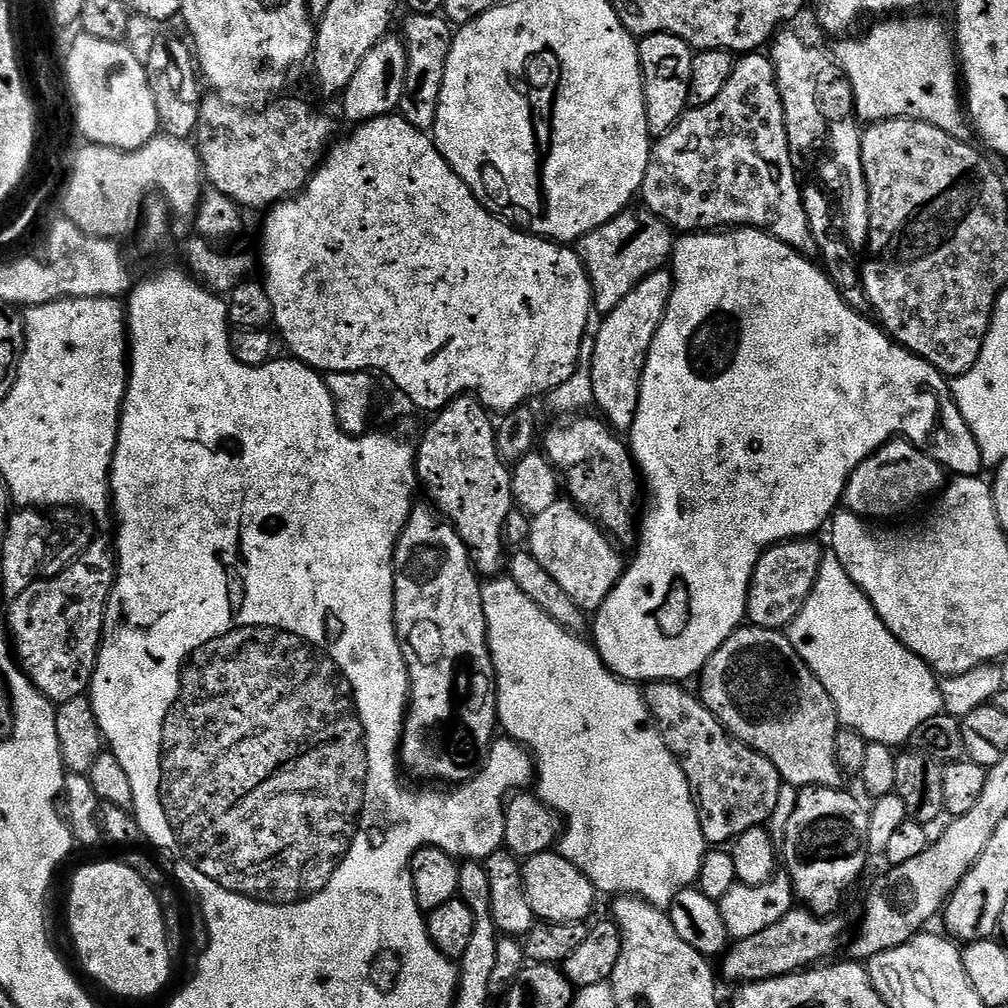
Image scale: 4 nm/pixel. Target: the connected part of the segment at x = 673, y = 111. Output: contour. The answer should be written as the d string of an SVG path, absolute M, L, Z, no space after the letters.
M669 32L650 34L638 44L640 50L640 73L644 79L644 101L648 135L653 138L665 136L684 117L690 105L690 66L694 50L682 38Z

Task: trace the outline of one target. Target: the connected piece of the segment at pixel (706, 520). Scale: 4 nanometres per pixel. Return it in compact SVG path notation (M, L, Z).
M737 228L735 230L709 230L706 232L698 232L695 234L684 234L675 241L672 258L670 261L670 271L672 274L672 297L668 303L666 314L662 318L662 322L658 326L658 334L654 334L654 342L648 351L646 358L646 366L642 374L642 382L640 383L640 397L638 398L638 414L634 418L634 426L630 429L630 451L632 459L635 460L637 469L642 477L643 483L646 485L646 511L643 513L642 519L638 524L638 543L635 545L636 557L625 567L624 573L620 576L620 581L614 586L614 590L610 590L610 594L606 598L606 602L602 602L602 606L597 608L594 613L594 619L590 624L590 636L594 641L594 647L600 654L600 661L608 667L621 680L629 682L651 682L653 680L674 680L677 682L688 682L688 679L699 677L703 673L706 662L716 651L718 646L722 646L722 642L726 642L726 638L730 638L736 632L736 629L745 623L748 607L746 606L746 598L748 597L748 587L750 586L750 578L754 574L754 566L758 566L758 558L762 558L762 554L767 548L772 548L776 544L783 544L786 540L799 540L801 538L811 537L816 534L820 527L827 525L831 521L834 513L841 507L844 499L844 491L848 485L850 474L854 474L854 470L862 463L867 456L873 456L883 444L887 444L889 440L903 438L910 441L915 448L921 448L926 455L934 458L934 462L938 462L946 469L953 477L957 476L980 476L985 467L984 455L978 450L978 442L974 442L974 434L970 430L970 426L966 426L966 418L962 418L962 410L958 410L958 406L952 397L952 389L949 381L941 374L934 366L930 366L922 358L918 358L908 349L897 344L879 323L873 322L867 315L854 311L838 294L838 290L832 281L828 279L828 273L823 267L812 265L813 261L809 257L802 256L795 252L790 246L786 246L778 238L774 238L768 232L759 232L757 228Z

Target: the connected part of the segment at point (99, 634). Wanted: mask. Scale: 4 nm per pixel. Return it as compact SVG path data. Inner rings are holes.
M93 542L68 568L56 576L36 579L18 598L7 605L6 623L14 645L14 655L30 682L38 691L59 706L79 700L91 689L96 673L96 663L100 645L104 638L104 619L108 609L108 599L116 581L116 549L111 543Z

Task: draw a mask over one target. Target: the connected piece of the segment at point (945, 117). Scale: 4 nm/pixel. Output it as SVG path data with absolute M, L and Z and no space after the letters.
M924 16L921 20L908 19L912 18L881 19L884 21L874 25L868 36L860 36L857 40L841 39L844 41L834 51L834 59L852 87L855 115L864 122L921 120L938 126L938 130L946 130L946 134L956 136L959 140L968 140L970 124L962 103L962 84L958 79L958 53L953 29L949 25L947 28L936 16Z

